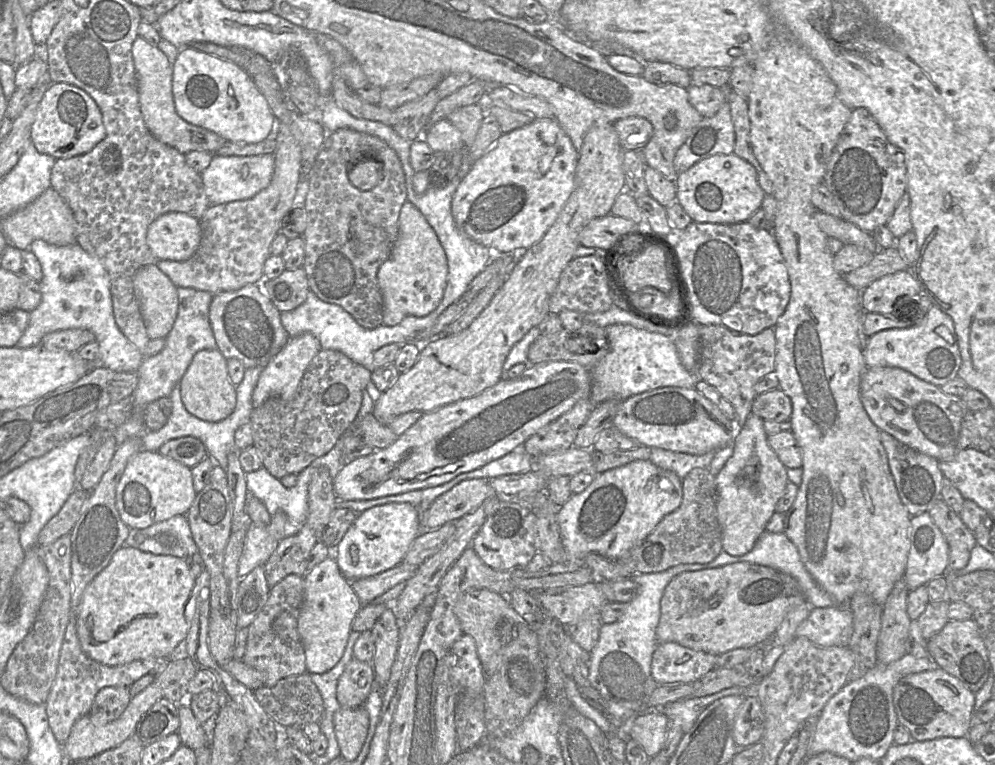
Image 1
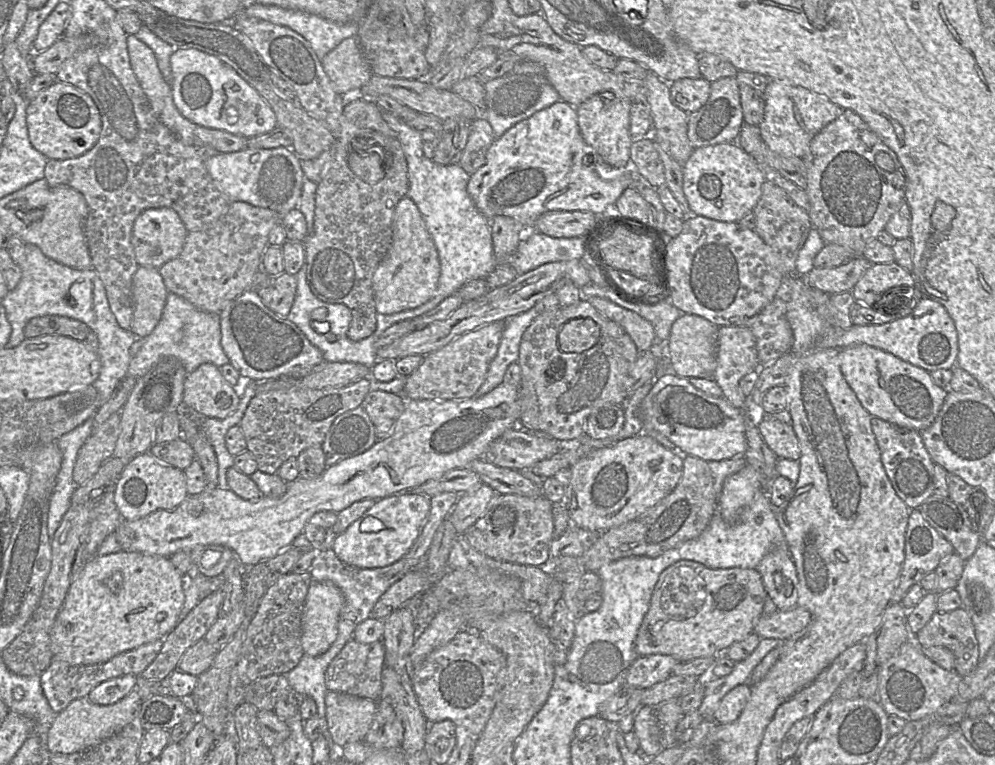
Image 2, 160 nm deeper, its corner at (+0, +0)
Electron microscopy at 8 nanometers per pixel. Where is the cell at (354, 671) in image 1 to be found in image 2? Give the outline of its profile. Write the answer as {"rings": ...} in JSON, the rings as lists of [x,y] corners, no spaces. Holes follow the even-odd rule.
{"rings":[[[352,638],[330,662],[325,674],[326,686],[329,691],[379,701],[382,692],[381,674],[384,666],[385,647],[382,640],[365,644]]]}

